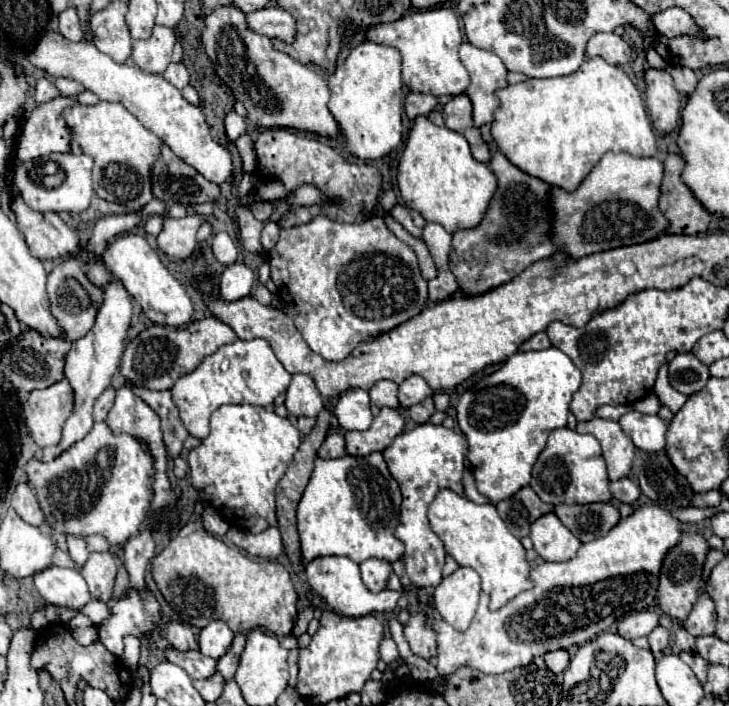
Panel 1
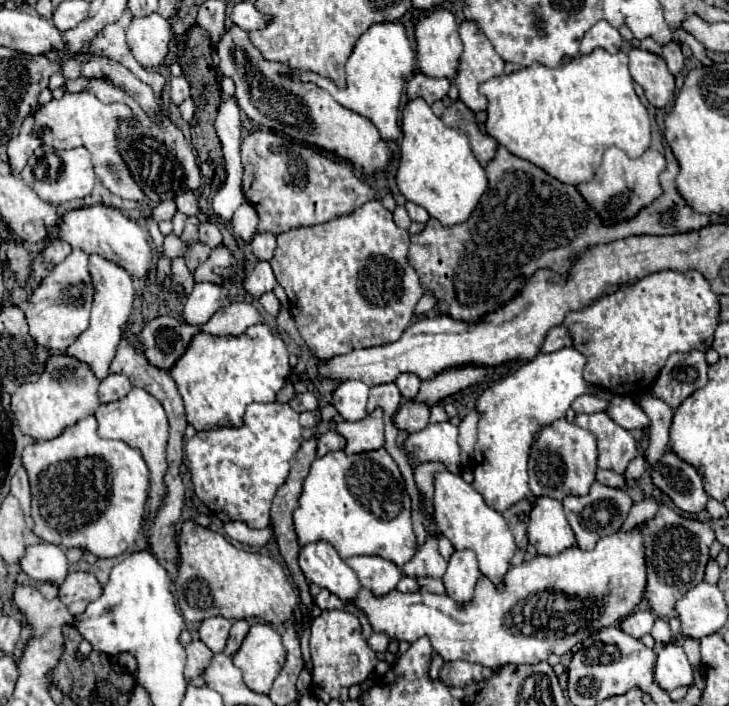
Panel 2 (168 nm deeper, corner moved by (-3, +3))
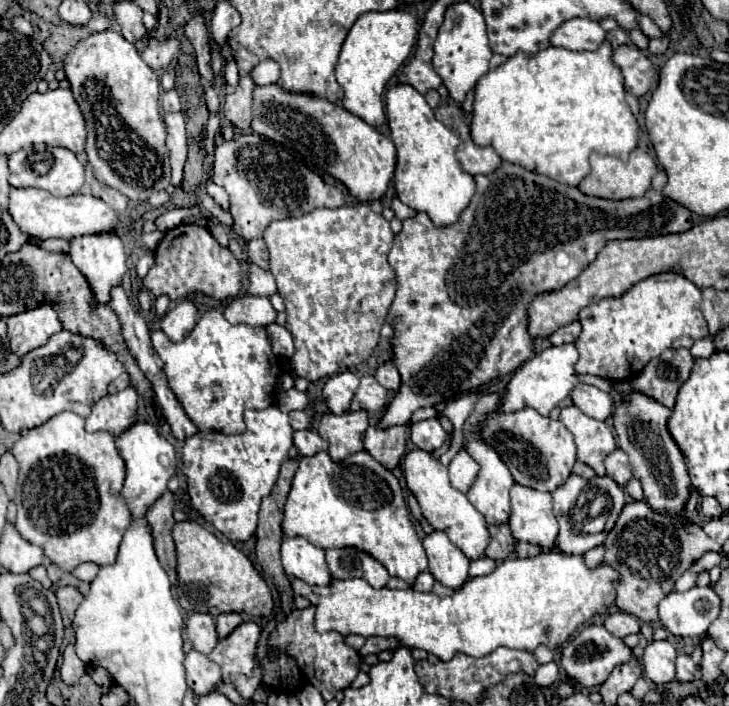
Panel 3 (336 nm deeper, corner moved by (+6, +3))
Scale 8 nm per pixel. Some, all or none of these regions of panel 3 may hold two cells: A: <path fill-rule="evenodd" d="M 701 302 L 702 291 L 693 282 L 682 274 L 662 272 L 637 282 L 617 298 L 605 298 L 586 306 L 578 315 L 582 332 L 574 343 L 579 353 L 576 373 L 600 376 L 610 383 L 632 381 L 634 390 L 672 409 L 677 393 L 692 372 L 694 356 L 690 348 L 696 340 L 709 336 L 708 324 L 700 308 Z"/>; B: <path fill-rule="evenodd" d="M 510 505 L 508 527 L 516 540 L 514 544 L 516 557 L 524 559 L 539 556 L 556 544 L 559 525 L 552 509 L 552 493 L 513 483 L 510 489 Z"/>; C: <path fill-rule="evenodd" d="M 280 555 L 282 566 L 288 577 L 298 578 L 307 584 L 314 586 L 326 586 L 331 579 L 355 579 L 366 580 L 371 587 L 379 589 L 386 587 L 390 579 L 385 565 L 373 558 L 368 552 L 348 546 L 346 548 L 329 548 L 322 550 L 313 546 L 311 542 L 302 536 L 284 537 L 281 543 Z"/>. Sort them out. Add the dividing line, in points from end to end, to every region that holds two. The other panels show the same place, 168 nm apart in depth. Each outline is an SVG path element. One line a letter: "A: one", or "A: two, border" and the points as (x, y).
A: two, border (689, 349), (686, 347), (665, 349), (653, 357), (631, 380)
B: two, border (516, 541), (529, 541), (548, 549)
C: two, border (324, 550), (324, 558), (332, 578)

